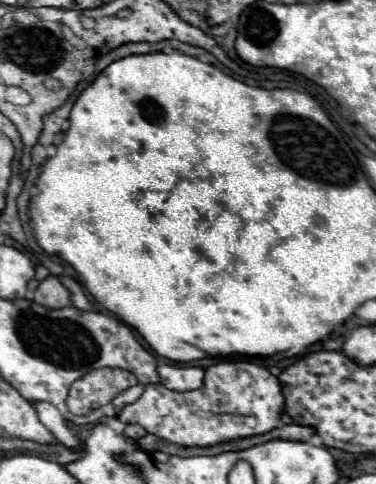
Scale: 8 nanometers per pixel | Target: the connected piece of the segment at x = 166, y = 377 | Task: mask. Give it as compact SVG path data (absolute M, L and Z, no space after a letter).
M160 365L158 375L160 375L160 383L172 391L194 391L202 387L204 369L202 367Z

